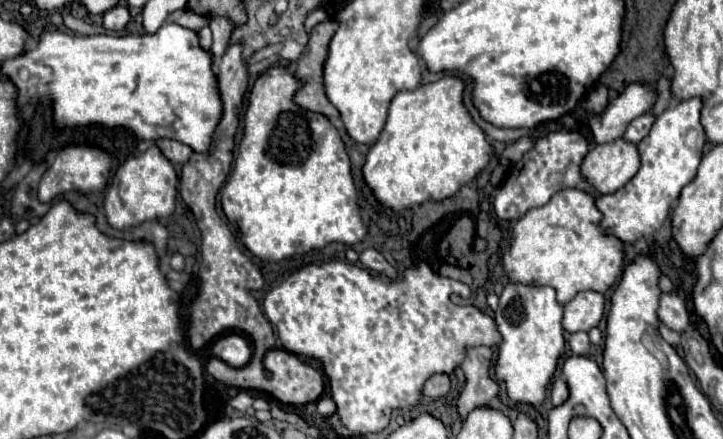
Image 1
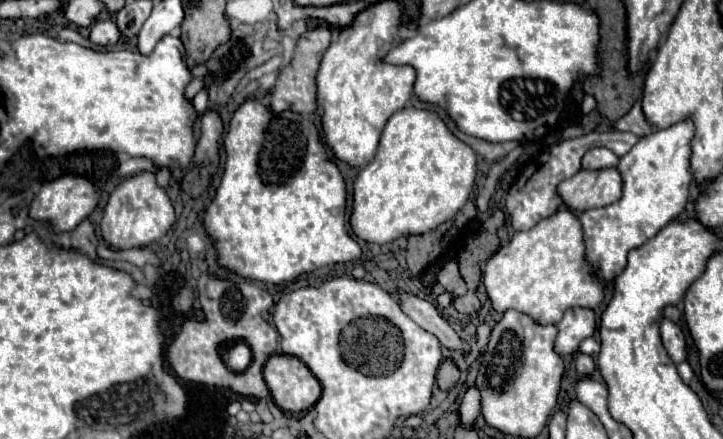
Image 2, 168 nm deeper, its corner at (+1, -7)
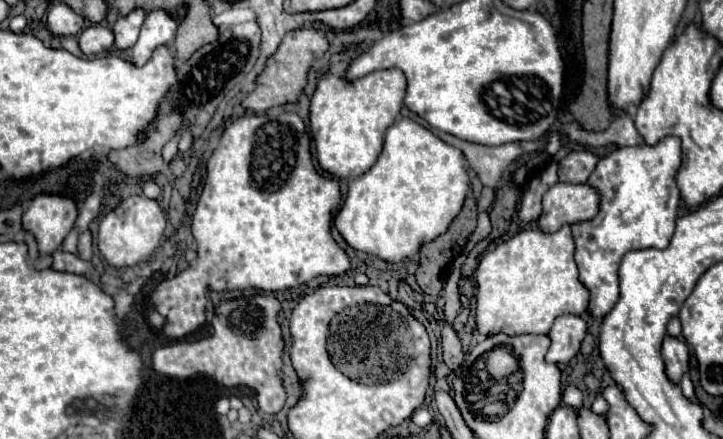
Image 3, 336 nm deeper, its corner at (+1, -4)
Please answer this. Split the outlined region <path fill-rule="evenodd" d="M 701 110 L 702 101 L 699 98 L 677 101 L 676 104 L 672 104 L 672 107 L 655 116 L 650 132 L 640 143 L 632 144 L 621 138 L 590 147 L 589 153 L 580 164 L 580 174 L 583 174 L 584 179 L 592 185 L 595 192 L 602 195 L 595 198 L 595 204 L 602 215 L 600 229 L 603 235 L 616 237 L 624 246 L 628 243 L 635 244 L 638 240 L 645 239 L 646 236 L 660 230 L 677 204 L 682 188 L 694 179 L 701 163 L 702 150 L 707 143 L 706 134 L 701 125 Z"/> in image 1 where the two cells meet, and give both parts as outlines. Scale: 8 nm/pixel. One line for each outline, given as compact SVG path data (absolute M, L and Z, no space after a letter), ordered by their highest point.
M694 97L677 101L655 116L647 137L636 144L640 158L640 168L636 175L615 193L595 198L596 208L602 215L600 229L603 235L616 237L624 246L635 244L660 230L677 204L682 188L694 179L701 163L702 150L707 143L701 125L701 110L701 99Z
M616 139L590 147L580 164L580 174L601 195L615 193L624 187L640 168L636 144Z

